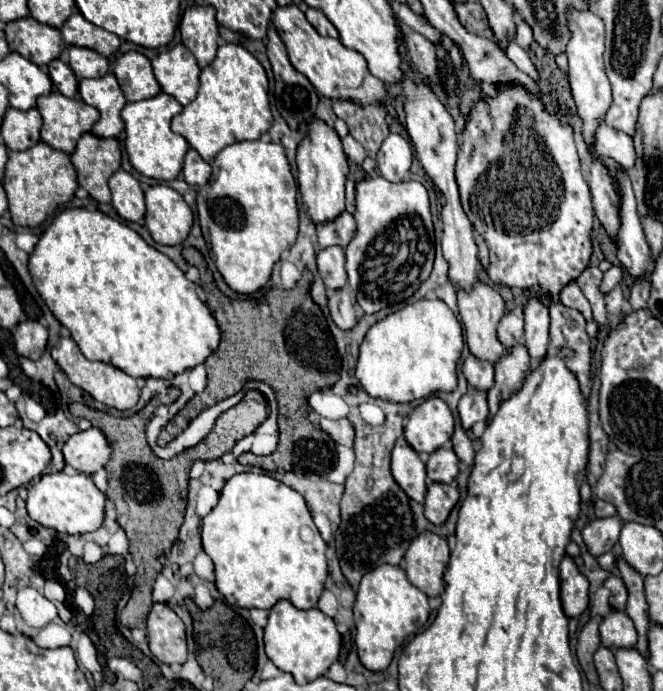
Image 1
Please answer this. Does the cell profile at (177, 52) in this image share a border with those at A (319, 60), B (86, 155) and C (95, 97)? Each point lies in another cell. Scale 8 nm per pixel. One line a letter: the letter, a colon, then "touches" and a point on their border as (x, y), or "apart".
A: apart
B: apart
C: apart

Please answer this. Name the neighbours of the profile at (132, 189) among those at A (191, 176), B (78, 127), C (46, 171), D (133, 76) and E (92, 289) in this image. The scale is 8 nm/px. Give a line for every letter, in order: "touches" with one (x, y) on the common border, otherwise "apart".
A: apart
B: apart
C: apart
D: apart
E: touches (121, 219)

